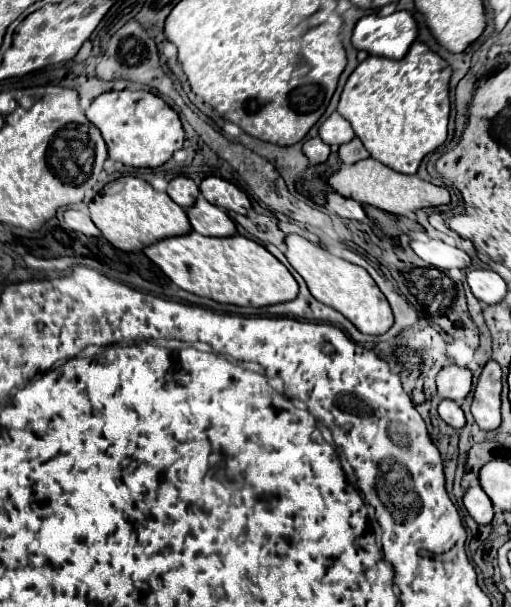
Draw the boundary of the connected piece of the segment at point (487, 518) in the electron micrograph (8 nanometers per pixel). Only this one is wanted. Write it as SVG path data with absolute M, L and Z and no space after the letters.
M472 481L466 495L464 495L464 505L468 513L476 519L478 525L488 525L492 521L492 503L488 495L482 491L478 481Z

